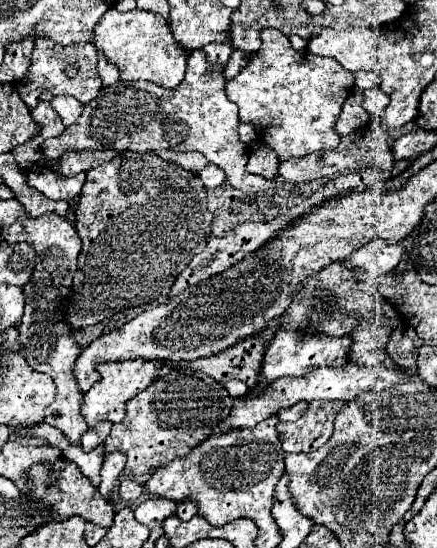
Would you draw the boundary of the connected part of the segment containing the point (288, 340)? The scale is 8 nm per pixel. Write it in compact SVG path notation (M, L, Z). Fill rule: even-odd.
M283 330L283 332L277 332L271 344L267 346L267 354L263 358L263 376L267 382L275 382L277 378L307 374L313 368L325 366L341 368L347 364L347 358L345 358L347 348L349 348L349 336L323 338L323 336L301 336L301 334L291 334L289 330Z

